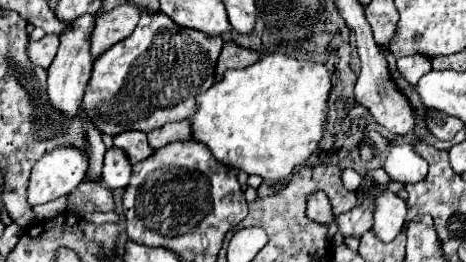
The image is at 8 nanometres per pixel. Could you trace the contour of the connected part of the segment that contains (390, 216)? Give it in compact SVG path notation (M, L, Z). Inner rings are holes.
M385 192L385 194L375 196L375 224L373 224L373 230L377 232L377 236L385 242L393 240L403 228L405 212L407 212L407 206L397 194Z

